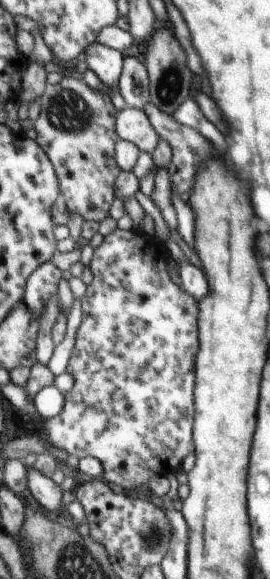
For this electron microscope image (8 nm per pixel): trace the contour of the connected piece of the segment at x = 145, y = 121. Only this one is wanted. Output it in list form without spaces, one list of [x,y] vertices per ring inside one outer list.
[[[125,107],[123,111],[118,111],[115,131],[121,140],[137,145],[137,148],[145,153],[152,153],[160,141],[153,125],[141,109]]]

